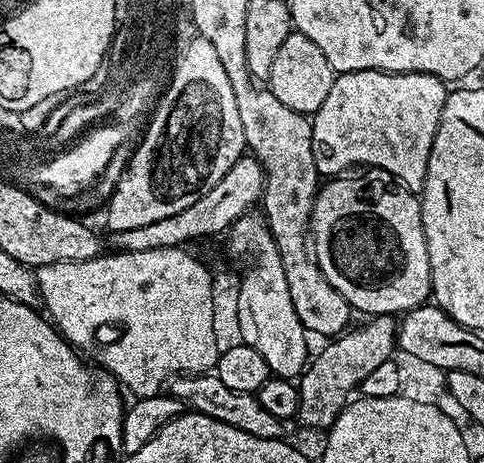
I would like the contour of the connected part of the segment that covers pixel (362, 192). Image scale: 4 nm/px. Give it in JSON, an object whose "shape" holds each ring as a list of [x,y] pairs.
{"shape":[[[368,172],[368,177],[339,175],[328,180],[315,196],[313,252],[328,283],[363,315],[402,315],[431,297],[429,251],[423,230],[420,198],[399,184],[390,173]]]}

